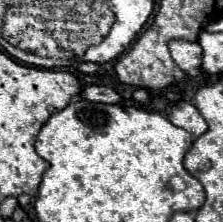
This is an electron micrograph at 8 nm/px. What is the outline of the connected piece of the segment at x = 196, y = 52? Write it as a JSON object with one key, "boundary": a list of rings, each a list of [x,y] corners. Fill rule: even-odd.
{"boundary":[[[172,40],[170,42],[170,54],[174,62],[190,76],[200,74],[200,58],[202,58],[202,48],[198,42],[188,42],[188,40]]]}

